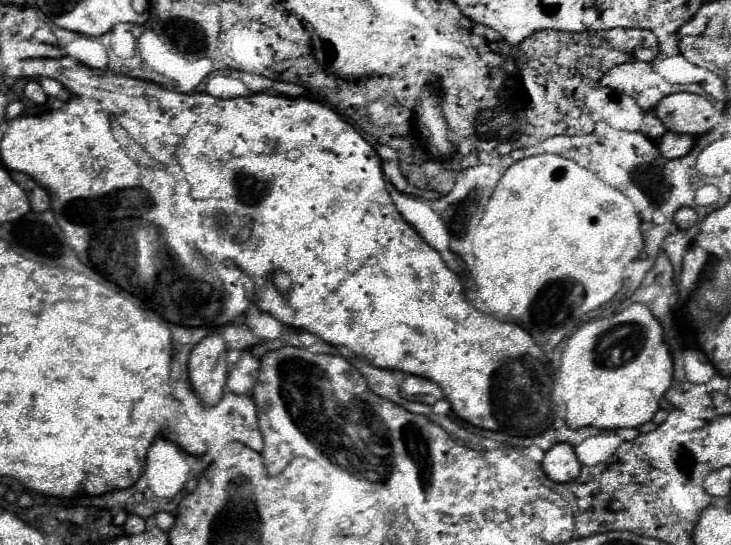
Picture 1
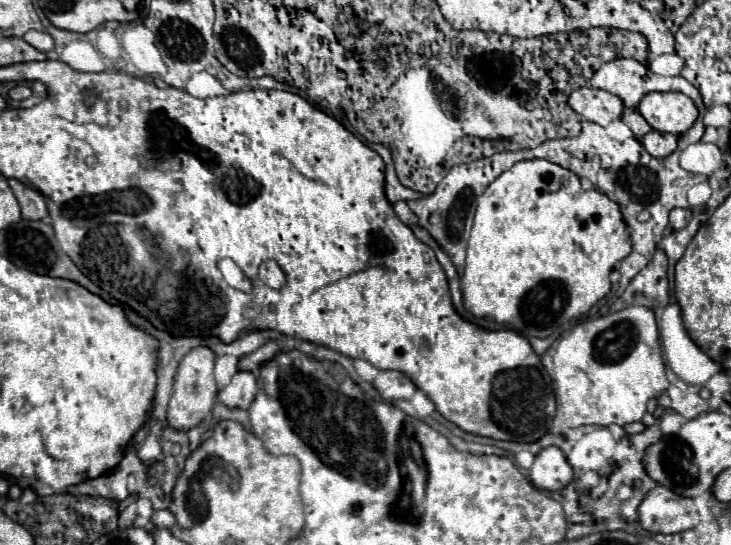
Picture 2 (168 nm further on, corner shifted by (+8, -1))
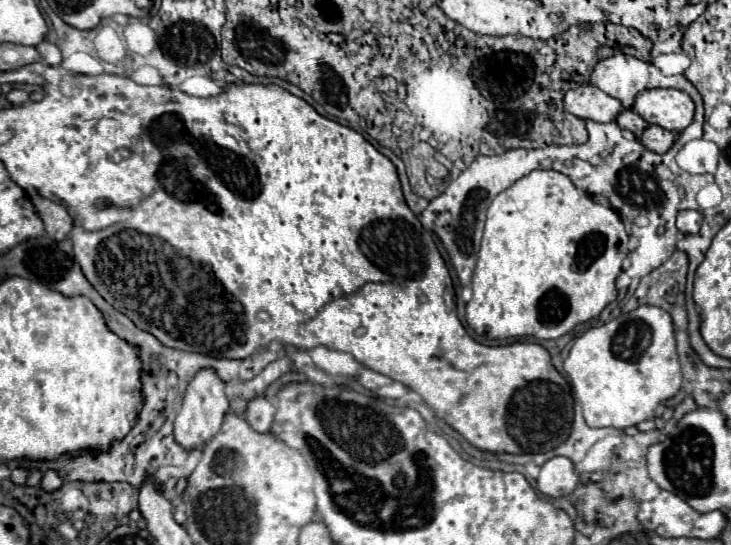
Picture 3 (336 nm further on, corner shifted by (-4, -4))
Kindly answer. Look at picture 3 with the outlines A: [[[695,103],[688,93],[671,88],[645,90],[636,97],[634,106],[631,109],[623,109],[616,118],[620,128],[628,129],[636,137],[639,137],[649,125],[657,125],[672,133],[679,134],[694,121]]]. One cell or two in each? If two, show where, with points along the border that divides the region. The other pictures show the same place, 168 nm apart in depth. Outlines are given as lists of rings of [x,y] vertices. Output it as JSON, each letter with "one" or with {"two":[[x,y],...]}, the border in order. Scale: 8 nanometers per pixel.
{"A":{"two":[[631,108],[640,115],[649,124]]}}

